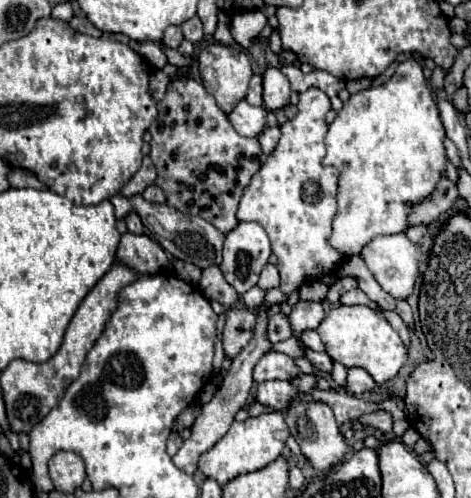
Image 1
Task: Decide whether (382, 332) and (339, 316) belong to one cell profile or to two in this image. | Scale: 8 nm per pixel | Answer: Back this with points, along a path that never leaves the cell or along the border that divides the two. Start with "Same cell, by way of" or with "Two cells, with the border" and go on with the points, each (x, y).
Same cell, by way of (378, 341)

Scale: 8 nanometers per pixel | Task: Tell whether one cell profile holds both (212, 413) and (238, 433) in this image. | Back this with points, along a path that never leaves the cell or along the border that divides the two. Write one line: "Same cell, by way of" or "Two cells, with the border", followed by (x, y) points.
Two cells, with the border (198, 469), (199, 458), (221, 440), (229, 431), (231, 424), (236, 421)

